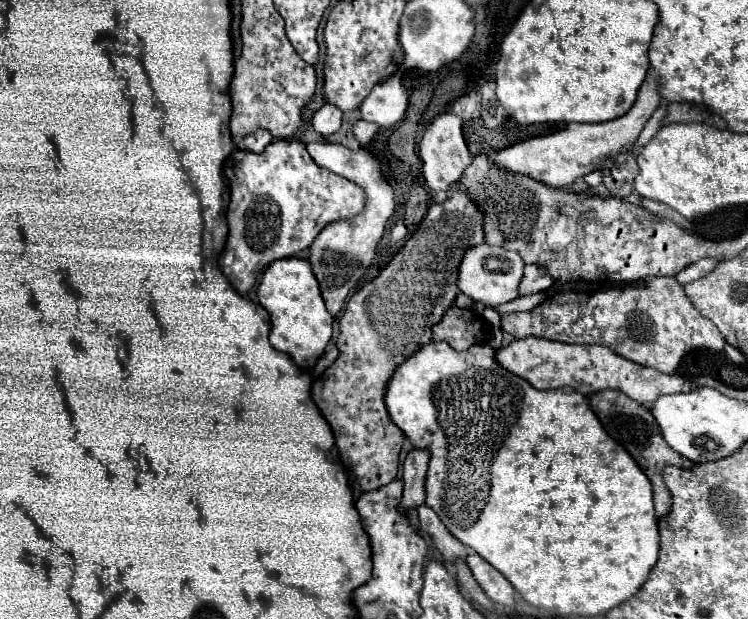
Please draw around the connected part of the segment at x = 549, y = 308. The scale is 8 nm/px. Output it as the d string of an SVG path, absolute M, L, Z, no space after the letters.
M653 277L641 283L613 287L597 293L557 293L549 299L545 299L541 305L537 305L531 311L523 313L505 313L501 315L501 329L515 339L525 337L543 337L551 341L561 343L577 343L577 345L603 345L615 351L617 355L643 365L657 369L661 373L675 373L679 367L679 361L685 353L697 347L707 347L713 351L723 351L725 339L715 327L715 323L707 317L703 317L687 299L683 287L675 281L675 277Z

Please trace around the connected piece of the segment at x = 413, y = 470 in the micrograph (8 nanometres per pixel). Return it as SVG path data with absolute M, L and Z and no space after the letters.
M411 449L403 463L403 499L401 509L409 511L415 505L421 505L425 501L425 475L429 465L429 451L427 449Z

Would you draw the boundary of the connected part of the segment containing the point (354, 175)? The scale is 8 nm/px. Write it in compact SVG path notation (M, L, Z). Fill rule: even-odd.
M309 143L307 151L313 157L313 161L317 161L321 167L357 183L365 191L365 209L359 215L329 223L309 245L307 259L313 267L315 279L319 281L319 289L327 305L327 311L331 315L337 315L343 309L349 291L357 285L357 281L365 275L365 271L375 259L377 243L383 237L385 225L395 211L395 197L393 197L393 189L381 177L377 159L369 151L365 149L351 151L343 145L333 145L333 143Z

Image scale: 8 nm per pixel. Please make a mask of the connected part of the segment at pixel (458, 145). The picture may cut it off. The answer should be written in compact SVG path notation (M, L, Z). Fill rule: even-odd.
M445 111L439 117L435 117L435 121L425 129L421 143L419 143L419 159L423 163L421 171L423 171L423 179L425 185L431 189L439 189L439 191L449 191L449 187L459 181L463 169L471 163L471 153L467 151L465 139L463 139L463 131L461 131L461 119L451 113Z

